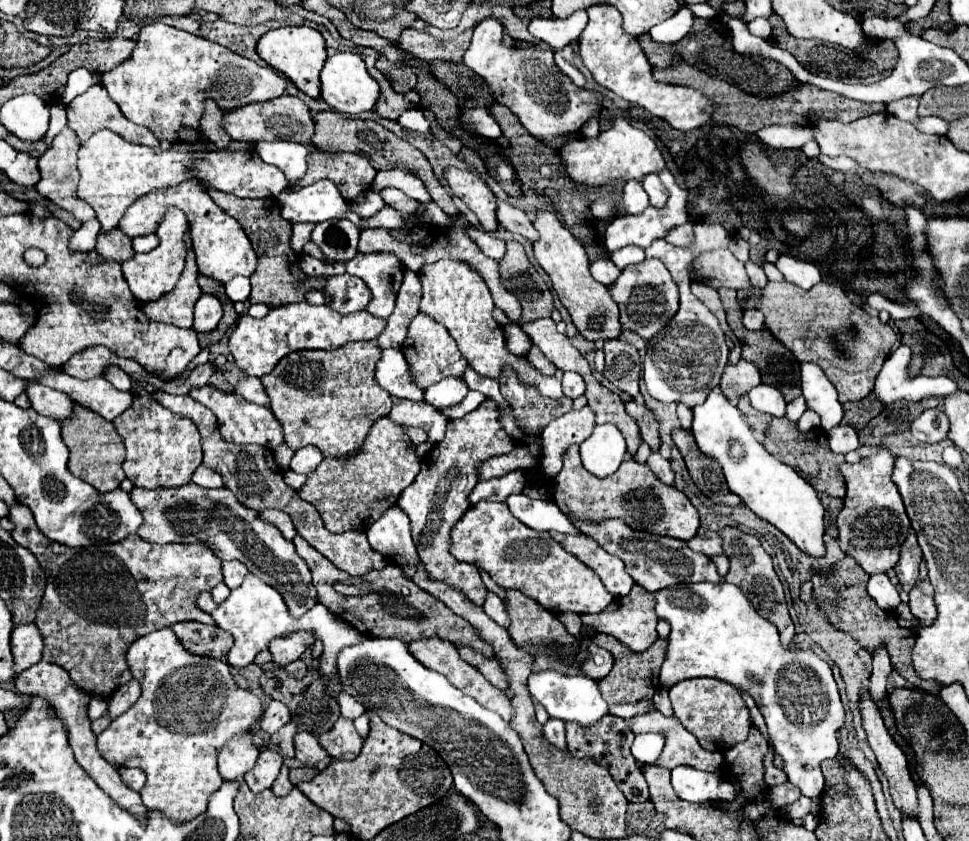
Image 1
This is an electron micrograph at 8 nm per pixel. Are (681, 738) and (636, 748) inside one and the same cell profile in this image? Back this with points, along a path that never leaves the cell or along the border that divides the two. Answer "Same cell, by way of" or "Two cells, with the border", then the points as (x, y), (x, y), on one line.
Two cells, with the border (634, 734), (654, 732), (655, 734), (665, 736), (666, 747), (662, 750), (660, 759), (655, 762), (655, 765)

